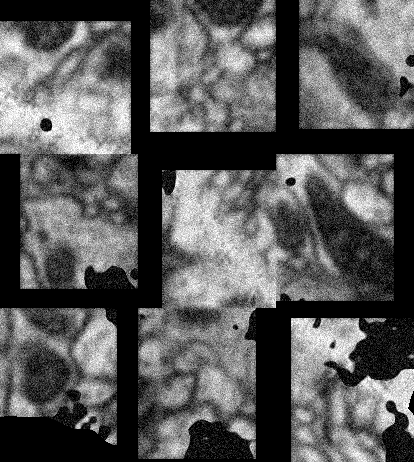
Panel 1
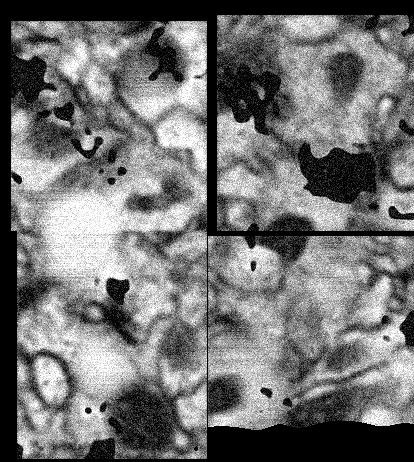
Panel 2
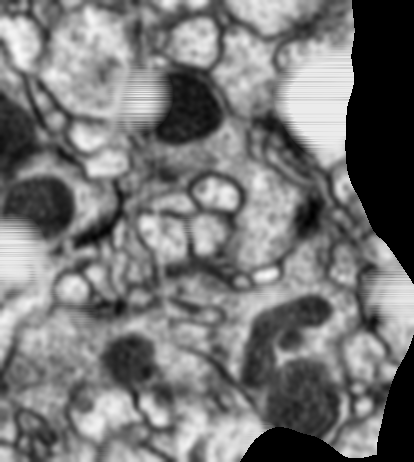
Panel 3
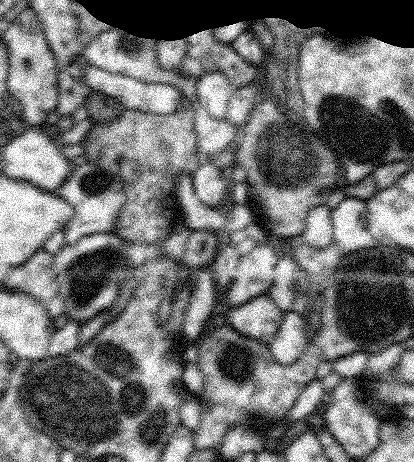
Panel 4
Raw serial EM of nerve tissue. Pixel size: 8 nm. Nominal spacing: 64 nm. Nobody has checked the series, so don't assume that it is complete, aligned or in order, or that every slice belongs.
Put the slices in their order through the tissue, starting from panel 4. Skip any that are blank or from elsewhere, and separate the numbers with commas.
4, 3, 2, 1

